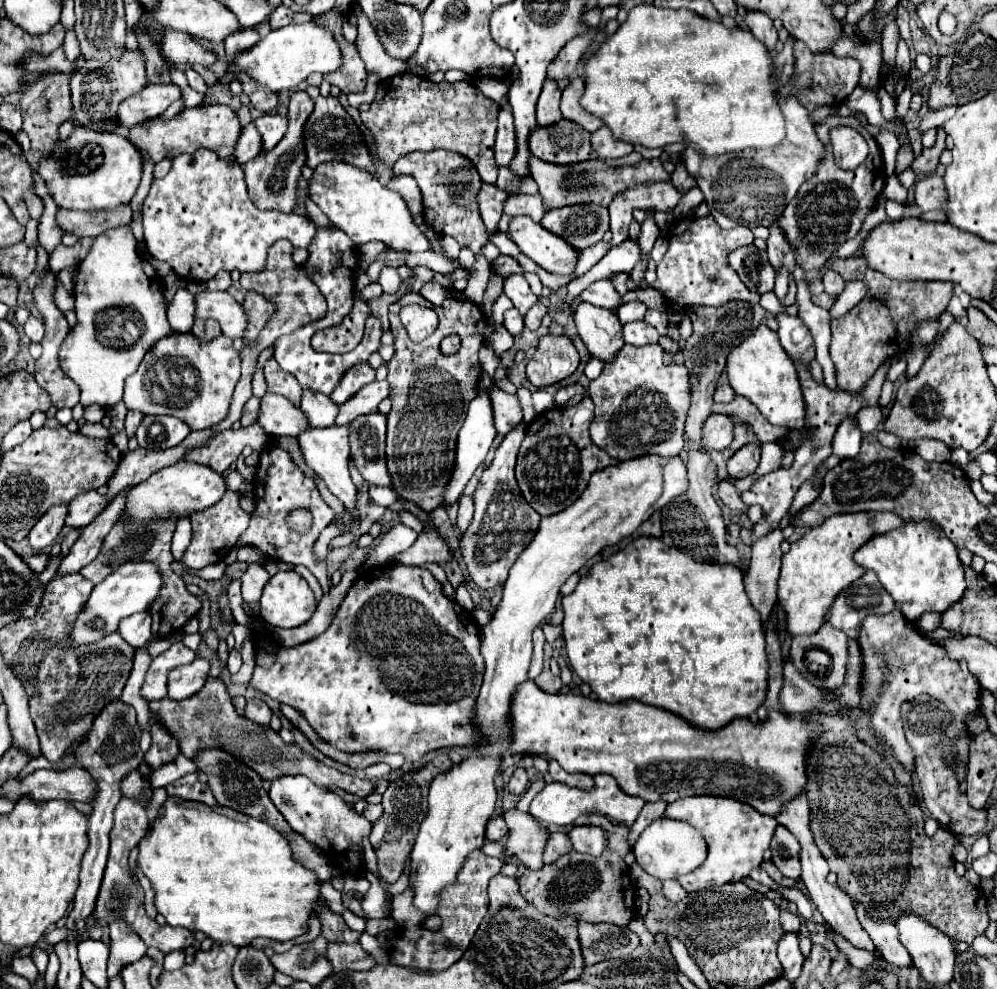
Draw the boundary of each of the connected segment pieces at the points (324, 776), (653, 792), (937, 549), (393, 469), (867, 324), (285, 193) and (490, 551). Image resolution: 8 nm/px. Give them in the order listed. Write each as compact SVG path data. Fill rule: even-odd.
M219 676L209 678L197 696L191 696L179 702L171 698L163 698L163 700L151 702L149 708L151 708L151 714L157 716L167 726L167 730L179 740L179 748L187 758L193 758L205 746L217 746L217 748L225 748L227 752L233 752L239 760L243 760L263 780L269 780L269 782L285 774L303 774L319 786L337 786L359 798L365 798L367 794L373 792L373 784L369 780L341 774L335 768L329 768L323 762L305 754L297 744L285 744L275 730L267 726L259 726L239 716L235 706L231 704L227 686Z
M527 680L517 688L511 714L511 754L541 754L545 760L557 760L567 772L583 772L589 776L611 774L623 792L641 796L645 802L675 802L683 796L713 794L751 804L757 812L775 818L787 800L805 794L803 788L807 788L807 744L811 744L811 736L815 736L815 728L803 724L803 716L799 714L769 712L765 722L735 718L719 730L699 730L663 708L635 700L607 704L577 694L547 694L539 690L533 680Z
M907 520L897 530L873 536L857 548L853 558L865 570L873 570L877 574L879 582L909 622L925 612L945 612L965 592L963 566L957 558L957 548L931 520Z
M407 292L389 306L389 320L395 336L395 354L387 376L393 400L393 408L387 416L387 466L399 494L425 512L431 512L443 504L443 488L455 462L457 432L465 420L467 404L479 392L479 350L485 342L487 316L469 300L449 298L443 306L433 306L419 292ZM405 304L425 304L437 312L439 326L425 342L411 342L407 336L399 320L399 308ZM449 334L459 334L463 340L457 356L443 356L439 350L439 342Z
M861 256L837 260L831 268L845 280L861 278L869 284L869 294L857 306L853 306L845 316L831 320L833 338L829 354L835 364L837 386L849 394L861 394L883 360L909 348L907 338L917 322L923 318L935 318L947 308L953 296L953 284L937 280L891 280L881 272L871 270Z
M299 90L293 92L289 110L287 110L287 134L283 140L267 154L255 156L255 160L245 164L245 182L249 190L249 198L257 208L263 210L279 210L279 212L291 212L295 206L295 186L297 178L301 176L301 166L305 164L305 148L303 148L303 124L307 116L313 112L313 100L307 96L307 92Z
M525 422L515 426L495 450L493 462L483 470L479 486L473 494L475 514L471 526L461 536L461 554L471 582L479 590L495 590L505 584L505 578L517 556L531 544L539 530L541 516L523 498L515 480L515 458L525 436Z

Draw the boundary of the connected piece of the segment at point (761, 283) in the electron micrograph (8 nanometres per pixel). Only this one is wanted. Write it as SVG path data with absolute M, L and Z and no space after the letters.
M753 244L729 252L729 264L735 268L743 284L759 294L773 290L775 270L767 258L765 250L757 250Z

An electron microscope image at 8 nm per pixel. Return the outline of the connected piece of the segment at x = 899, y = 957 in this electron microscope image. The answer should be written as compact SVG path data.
M855 902L855 910L857 910L857 916L863 924L863 928L867 930L867 934L871 936L873 944L881 950L881 956L893 964L893 966L899 966L899 968L909 968L911 966L911 956L909 952L905 950L905 946L901 944L899 940L899 930L895 928L895 924L887 922L887 924L877 924L873 922L867 914L865 914L865 908Z

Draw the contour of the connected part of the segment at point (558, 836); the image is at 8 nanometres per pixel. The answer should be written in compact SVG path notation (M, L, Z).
M553 832L551 834L551 840L547 840L547 848L543 852L543 862L545 864L551 864L555 862L561 854L569 852L571 850L571 842L567 838L567 834L561 834L561 832Z

